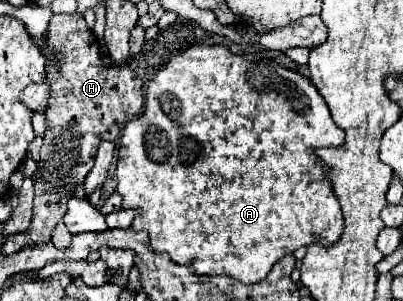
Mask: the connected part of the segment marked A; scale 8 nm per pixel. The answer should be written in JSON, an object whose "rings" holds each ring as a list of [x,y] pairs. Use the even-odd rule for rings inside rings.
{"rings":[[[176,21],[172,27],[166,31],[158,33],[156,39],[148,41],[140,55],[134,57],[134,61],[148,61],[148,63],[158,63],[164,61],[166,65],[154,75],[154,79],[148,85],[146,91],[146,105],[142,117],[130,121],[122,133],[120,139],[120,153],[118,153],[118,193],[122,195],[122,207],[124,209],[134,209],[138,211],[132,223],[134,231],[148,231],[150,235],[150,245],[156,253],[168,253],[174,263],[180,265],[192,265],[198,275],[228,275],[244,285],[254,285],[260,283],[272,269],[272,265],[282,259],[288,253],[294,253],[300,247],[308,247],[312,243],[320,245],[332,245],[340,239],[342,229],[344,229],[344,219],[340,211],[340,203],[336,195],[332,193],[332,183],[324,175],[324,165],[316,155],[316,149],[320,147],[338,147],[344,143],[344,131],[336,127],[336,123],[330,117],[328,105],[324,103],[324,97],[316,91],[310,79],[302,77],[300,73],[288,71],[280,67],[278,63],[270,59],[260,59],[254,55],[234,55],[222,45],[204,45],[206,43],[206,31],[200,29],[200,25],[192,21]]]}

